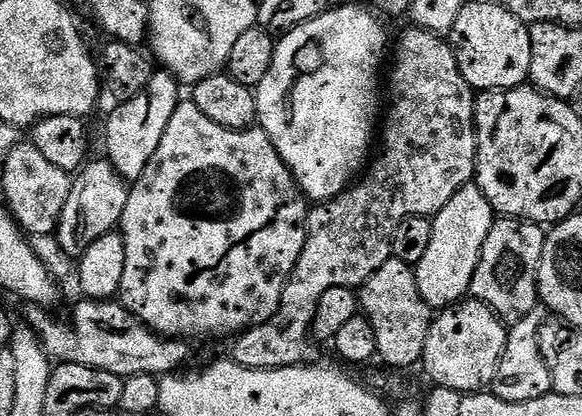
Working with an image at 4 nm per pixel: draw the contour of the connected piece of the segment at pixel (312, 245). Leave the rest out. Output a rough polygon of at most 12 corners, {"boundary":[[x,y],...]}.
{"boundary":[[448,40],[391,53],[382,153],[310,208],[248,369],[306,364],[323,291],[364,285],[403,219],[474,180],[475,91]]}

